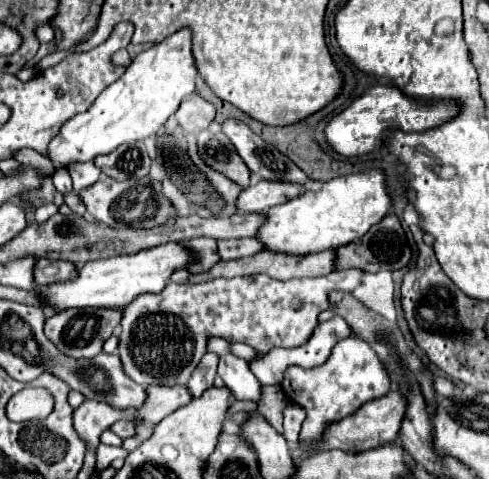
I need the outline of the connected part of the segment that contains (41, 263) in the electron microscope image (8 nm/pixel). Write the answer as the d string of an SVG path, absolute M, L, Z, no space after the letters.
M37 259L33 269L37 285L51 285L55 281L69 281L75 277L75 265L69 261L49 261Z

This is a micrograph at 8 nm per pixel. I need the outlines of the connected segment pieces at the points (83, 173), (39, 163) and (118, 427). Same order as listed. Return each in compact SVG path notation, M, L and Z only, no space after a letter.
M89 161L89 163L71 165L71 167L69 167L69 175L71 175L71 179L73 179L73 191L79 193L81 189L93 185L93 183L101 177L101 171L95 167L93 161Z
M21 149L21 153L19 153L19 155L13 155L13 159L17 159L17 161L23 163L23 165L41 167L41 169L45 169L45 171L51 169L51 163L49 163L41 153L37 153L37 151L33 151L33 149Z
M117 421L111 425L111 431L117 433L121 439L127 439L135 435L135 425L131 421Z

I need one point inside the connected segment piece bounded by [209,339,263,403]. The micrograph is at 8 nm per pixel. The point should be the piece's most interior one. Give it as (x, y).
(238, 378)

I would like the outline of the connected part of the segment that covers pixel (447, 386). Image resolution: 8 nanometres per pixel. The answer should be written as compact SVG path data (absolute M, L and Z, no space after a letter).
M437 375L433 379L433 387L435 387L435 393L441 395L441 397L453 397L453 389L455 385L451 383L451 379L447 379L445 375Z

